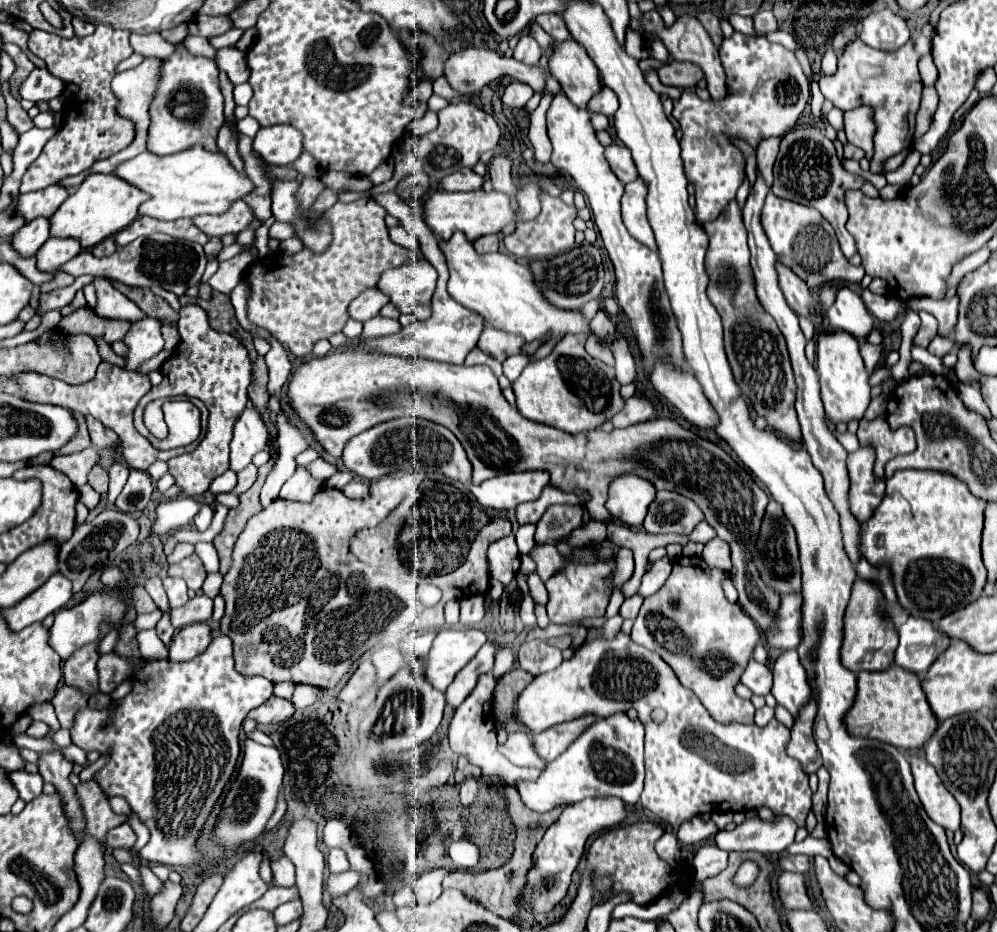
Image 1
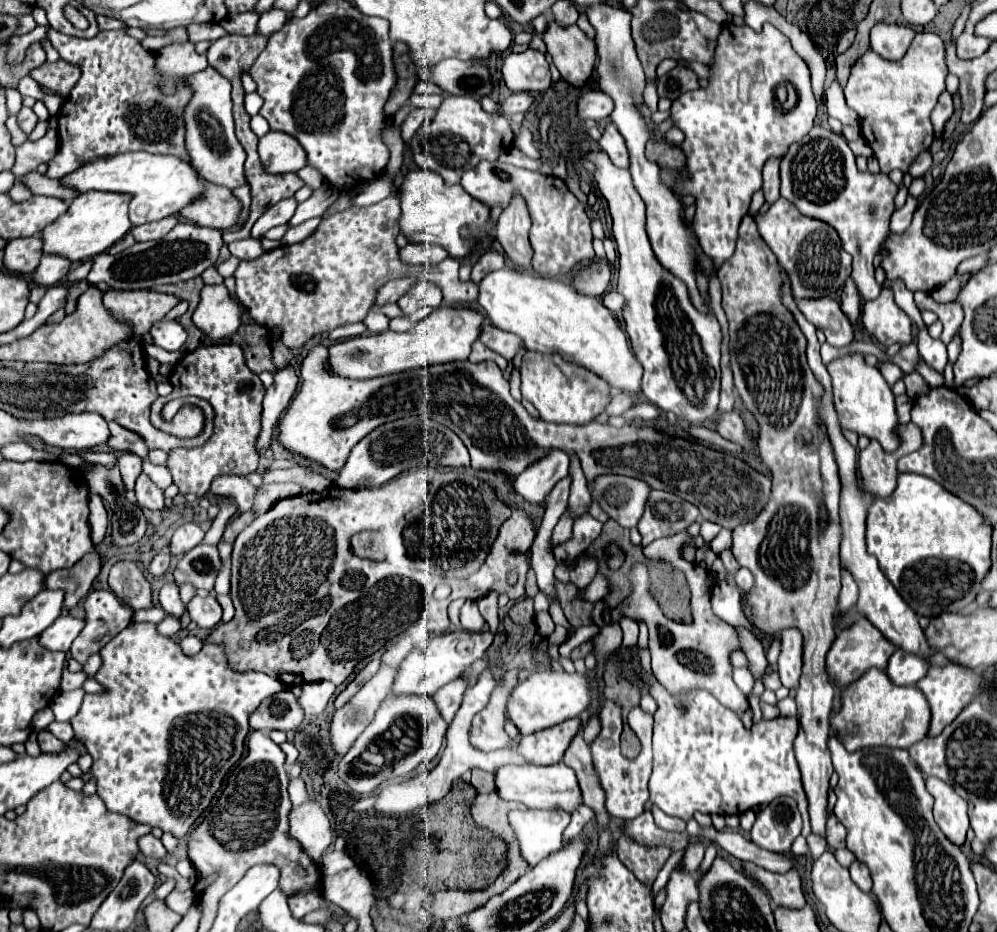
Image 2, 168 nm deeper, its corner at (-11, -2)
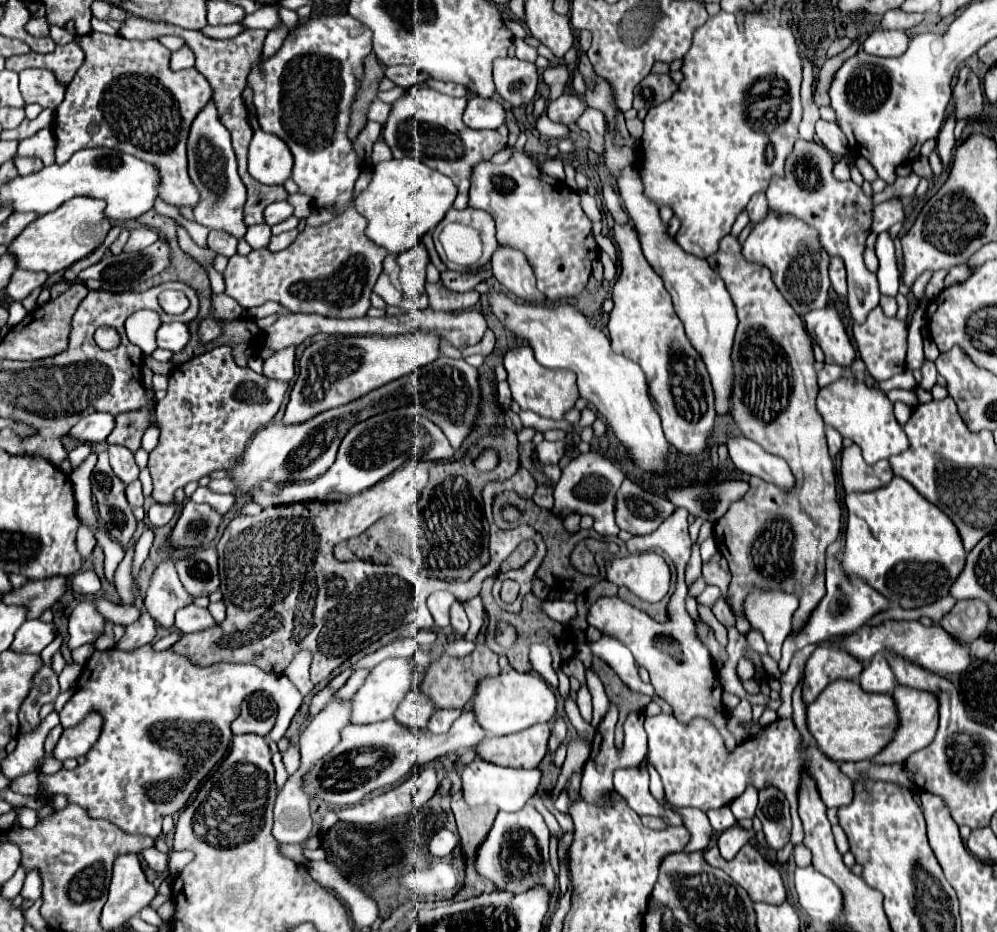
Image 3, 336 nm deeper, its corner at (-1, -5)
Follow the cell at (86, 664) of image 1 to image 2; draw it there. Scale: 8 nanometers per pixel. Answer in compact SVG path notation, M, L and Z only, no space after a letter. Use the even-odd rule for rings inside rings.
M94 590L88 594L86 602L86 626L74 640L70 656L80 664L100 652L116 634L120 634L132 620L134 610L116 598L110 590Z

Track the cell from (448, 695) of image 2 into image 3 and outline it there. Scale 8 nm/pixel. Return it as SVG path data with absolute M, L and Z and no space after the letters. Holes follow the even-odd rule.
M410 691L404 697L404 701L398 705L394 719L404 727L424 729L432 713L434 713L434 703L426 695L420 695L418 691Z

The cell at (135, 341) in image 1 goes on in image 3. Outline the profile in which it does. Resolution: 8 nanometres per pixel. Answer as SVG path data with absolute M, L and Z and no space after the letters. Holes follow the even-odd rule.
M162 323L158 329L158 347L170 349L174 353L182 351L190 341L190 329L186 323Z

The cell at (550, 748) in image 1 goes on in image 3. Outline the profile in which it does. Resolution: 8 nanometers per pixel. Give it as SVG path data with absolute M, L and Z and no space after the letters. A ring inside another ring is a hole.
M540 723L520 733L512 733L504 737L486 737L484 743L476 745L474 749L478 757L488 763L532 769L538 767L538 763L546 755L548 737L550 737L550 725Z

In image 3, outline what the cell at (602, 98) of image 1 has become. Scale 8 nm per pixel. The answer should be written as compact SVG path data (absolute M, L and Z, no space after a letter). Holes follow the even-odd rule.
M562 93L556 101L552 101L548 107L546 107L546 115L550 117L550 121L554 123L564 123L564 125L570 125L574 123L586 109L586 103L578 97L578 95L572 95L572 93Z

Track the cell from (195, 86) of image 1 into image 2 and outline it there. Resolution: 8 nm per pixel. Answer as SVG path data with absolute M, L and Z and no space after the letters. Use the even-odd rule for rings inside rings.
M212 66L206 70L192 74L186 78L188 86L192 88L190 102L184 110L186 122L186 150L190 156L192 168L202 174L212 184L236 188L246 182L244 176L244 160L246 152L240 146L234 134L234 120L232 120L232 100L230 100L230 82L218 74Z

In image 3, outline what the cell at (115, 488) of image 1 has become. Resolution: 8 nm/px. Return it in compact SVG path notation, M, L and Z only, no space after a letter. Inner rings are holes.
M108 445L108 455L110 455L110 465L114 473L128 485L134 479L138 479L138 465L134 461L134 453L122 445Z

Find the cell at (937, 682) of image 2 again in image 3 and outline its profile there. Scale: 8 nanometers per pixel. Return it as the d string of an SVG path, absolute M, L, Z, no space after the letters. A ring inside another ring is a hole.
M900 685L898 689L894 689L892 699L898 705L900 729L896 729L896 735L892 737L892 741L872 759L874 763L904 763L908 755L912 755L918 749L924 749L928 741L934 739L936 729L938 729L938 703L932 693Z

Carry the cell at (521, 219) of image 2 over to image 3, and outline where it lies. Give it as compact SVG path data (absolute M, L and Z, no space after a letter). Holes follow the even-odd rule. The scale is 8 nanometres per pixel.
M498 247L492 257L492 275L518 299L526 303L546 303L544 293L536 289L534 271L528 265L522 251L510 247Z

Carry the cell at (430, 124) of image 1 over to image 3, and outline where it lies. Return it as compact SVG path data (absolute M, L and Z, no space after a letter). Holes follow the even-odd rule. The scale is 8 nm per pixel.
M376 99L376 101L372 101L372 105L368 107L368 119L370 121L378 121L378 123L386 123L386 119L388 119L388 113L390 113L390 105L388 103L384 103L384 101L380 101L380 99Z

